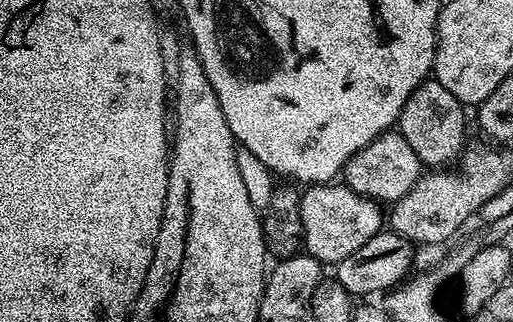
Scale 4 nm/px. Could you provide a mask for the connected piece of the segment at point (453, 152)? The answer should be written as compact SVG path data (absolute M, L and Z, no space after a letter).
M426 79L406 99L400 112L398 132L404 136L406 143L414 147L421 166L444 167L447 161L455 162L466 148L464 142L465 106L442 83L435 79Z

